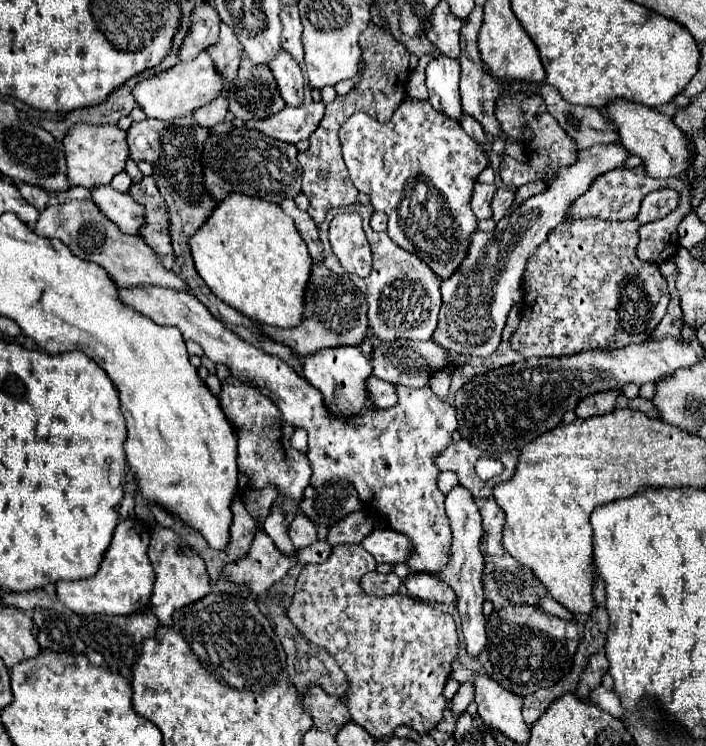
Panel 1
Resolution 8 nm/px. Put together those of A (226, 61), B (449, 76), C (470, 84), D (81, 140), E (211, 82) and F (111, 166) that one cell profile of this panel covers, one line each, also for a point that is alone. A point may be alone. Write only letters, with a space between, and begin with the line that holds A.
A
B
C
D F
E

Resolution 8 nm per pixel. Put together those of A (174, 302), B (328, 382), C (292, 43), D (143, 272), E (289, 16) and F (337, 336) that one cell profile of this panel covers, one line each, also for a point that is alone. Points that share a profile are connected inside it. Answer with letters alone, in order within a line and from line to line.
A
B
C E
D
F

